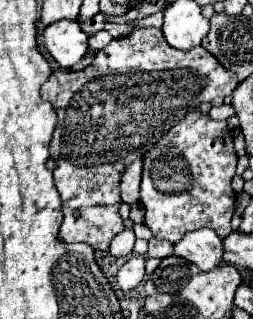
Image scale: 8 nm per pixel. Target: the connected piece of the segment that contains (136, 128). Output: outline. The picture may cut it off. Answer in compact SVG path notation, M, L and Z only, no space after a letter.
M135 29L127 37L113 39L105 49L97 51L93 63L83 71L53 71L41 87L41 97L57 111L57 127L51 139L51 157L57 167L53 171L55 187L63 199L63 223L59 237L65 243L87 243L93 249L107 251L111 239L123 231L119 217L119 181L125 165L141 159L163 133L167 133L187 111L197 109L203 101L231 95L237 87L237 77L223 69L217 59L203 47L181 53L167 45L161 29Z

